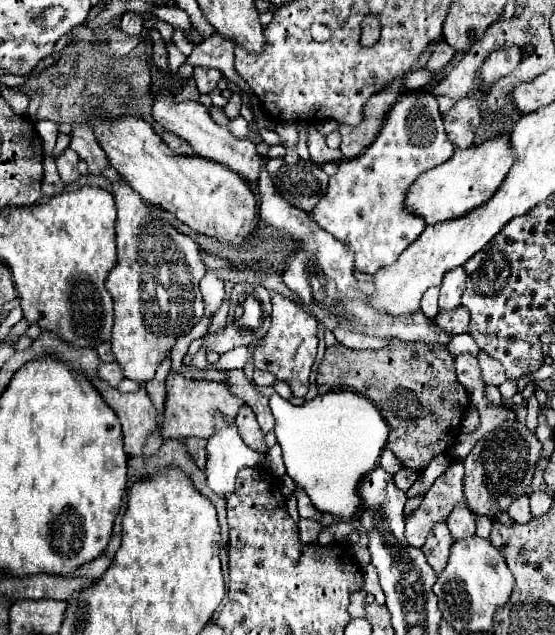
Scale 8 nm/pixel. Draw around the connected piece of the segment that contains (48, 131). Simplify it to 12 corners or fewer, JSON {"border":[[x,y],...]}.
{"border":[[40,120],[36,124],[44,152],[52,154],[58,124]]}

